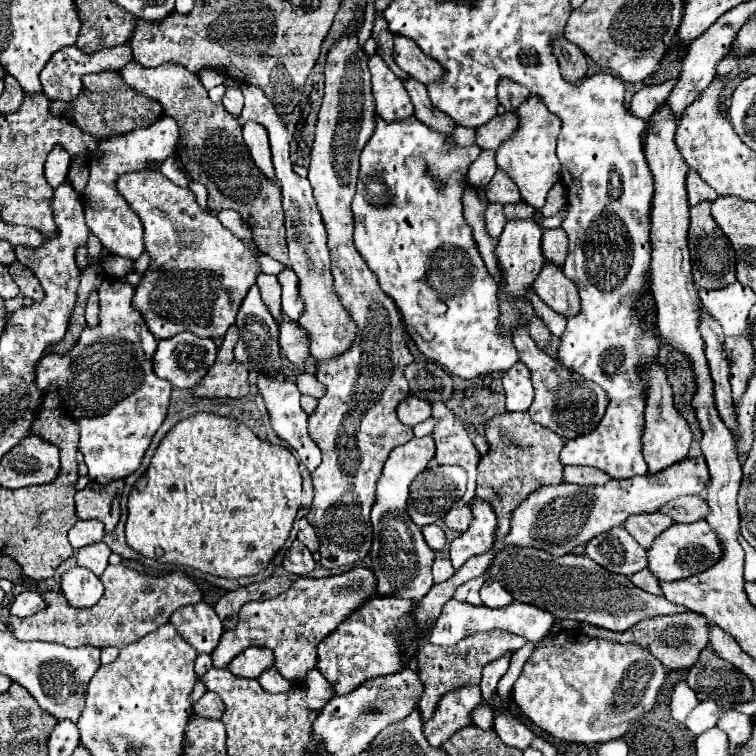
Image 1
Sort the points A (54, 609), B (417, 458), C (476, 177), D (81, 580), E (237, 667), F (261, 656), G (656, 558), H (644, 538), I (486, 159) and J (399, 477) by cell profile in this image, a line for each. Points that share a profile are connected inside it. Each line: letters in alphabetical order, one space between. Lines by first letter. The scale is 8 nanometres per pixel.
A
B J
C I
D
E F
G
H

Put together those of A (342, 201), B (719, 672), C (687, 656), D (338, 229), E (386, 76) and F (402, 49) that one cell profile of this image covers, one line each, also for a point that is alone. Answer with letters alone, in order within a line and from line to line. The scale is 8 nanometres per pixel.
A D
B
C
E
F

